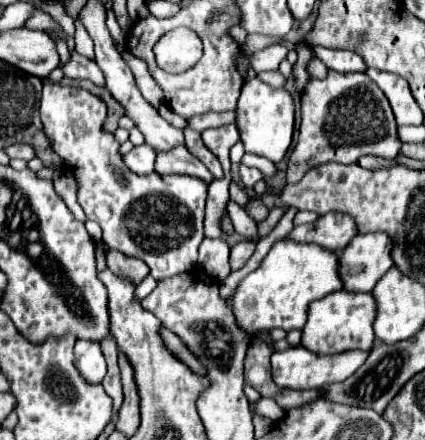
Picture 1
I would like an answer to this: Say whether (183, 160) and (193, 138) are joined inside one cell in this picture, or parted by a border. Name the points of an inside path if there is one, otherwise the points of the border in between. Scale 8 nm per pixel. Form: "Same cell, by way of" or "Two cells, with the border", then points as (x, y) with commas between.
Two cells, with the border (185, 145), (212, 172), (215, 179)

